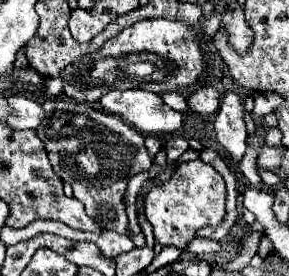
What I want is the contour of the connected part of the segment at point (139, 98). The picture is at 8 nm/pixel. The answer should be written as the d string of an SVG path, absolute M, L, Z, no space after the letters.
M111 89L99 99L101 107L117 115L121 121L129 123L141 133L173 133L183 127L185 115L169 109L159 95L141 89Z

